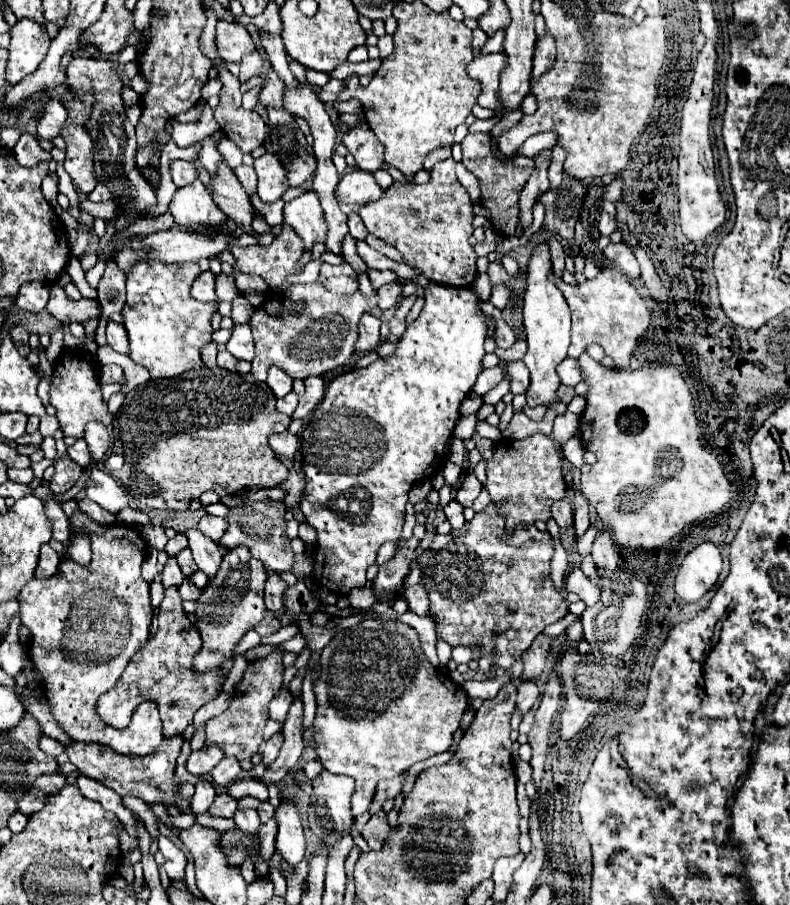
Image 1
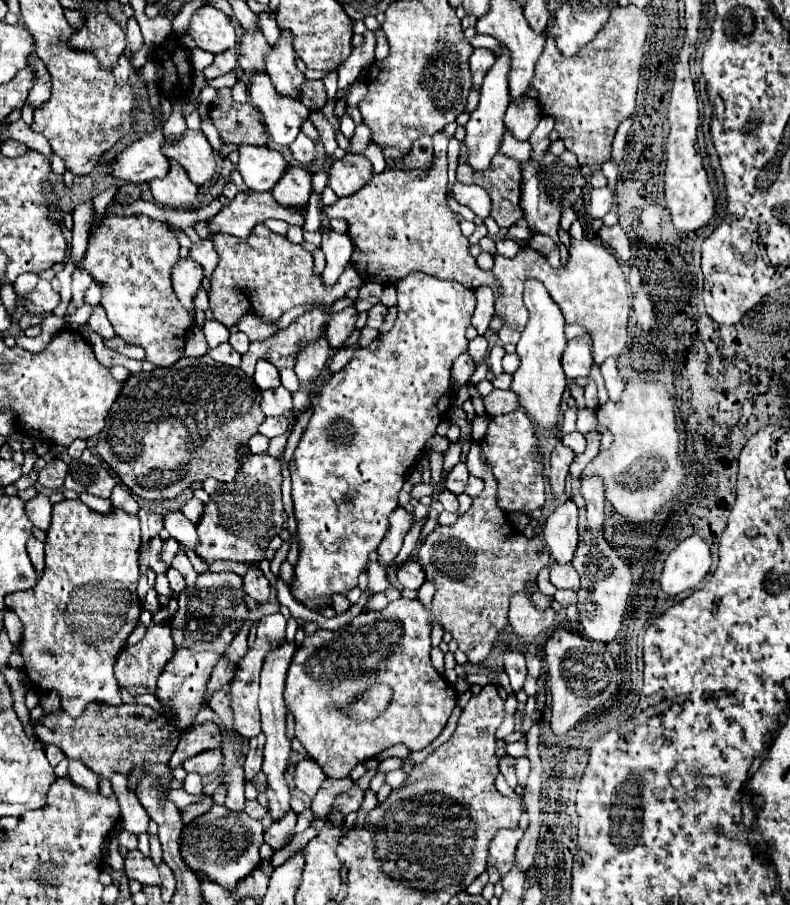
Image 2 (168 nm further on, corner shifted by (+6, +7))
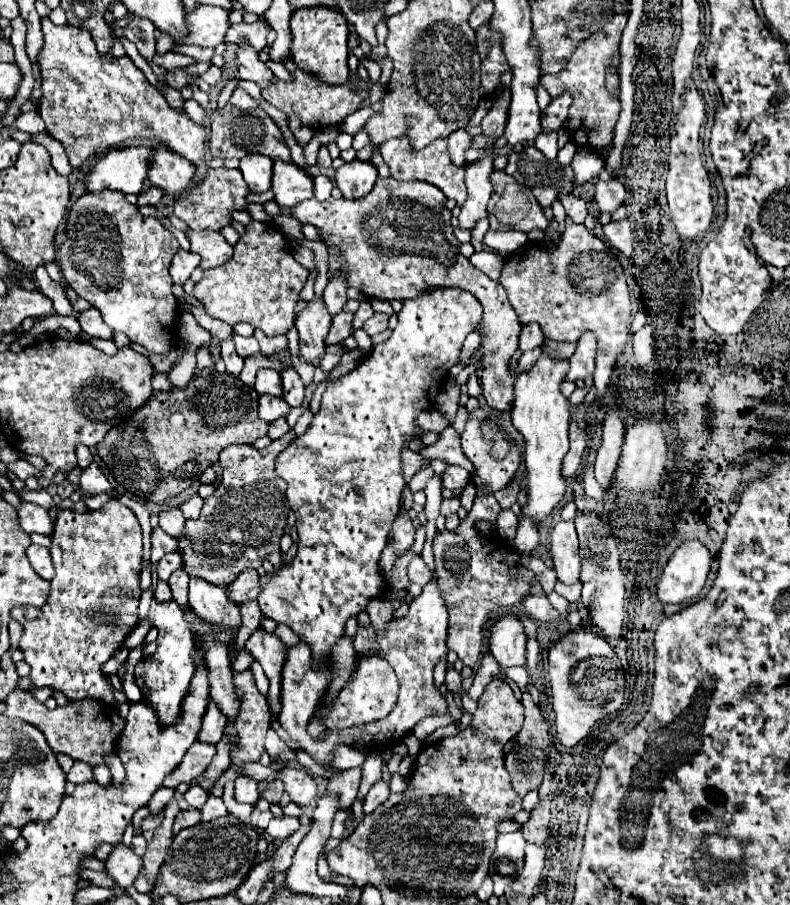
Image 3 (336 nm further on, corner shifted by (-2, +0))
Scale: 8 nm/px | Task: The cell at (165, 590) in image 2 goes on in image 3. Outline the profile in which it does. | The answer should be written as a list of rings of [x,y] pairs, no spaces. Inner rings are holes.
[[[158,580],[158,582],[152,586],[152,592],[154,592],[156,600],[162,600],[162,602],[166,602],[166,600],[172,600],[172,594],[170,594],[170,586],[168,586],[168,582],[162,582],[162,580]]]

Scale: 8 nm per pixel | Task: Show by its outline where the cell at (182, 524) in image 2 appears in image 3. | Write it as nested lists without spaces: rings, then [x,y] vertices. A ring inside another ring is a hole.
[[[180,508],[164,510],[164,512],[160,512],[158,516],[160,516],[160,528],[162,528],[166,534],[170,534],[170,536],[174,536],[174,538],[180,538],[180,536],[184,534],[184,522],[186,522],[186,518],[184,518],[184,514],[180,512]]]

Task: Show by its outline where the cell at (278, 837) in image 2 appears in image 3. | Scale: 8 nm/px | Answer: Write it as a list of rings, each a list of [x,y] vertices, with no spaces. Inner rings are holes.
[[[282,816],[282,818],[274,818],[274,820],[270,822],[270,826],[266,828],[266,832],[268,832],[268,836],[270,836],[272,840],[274,840],[274,838],[284,840],[284,838],[288,838],[298,826],[300,826],[300,820],[298,820],[298,818]]]

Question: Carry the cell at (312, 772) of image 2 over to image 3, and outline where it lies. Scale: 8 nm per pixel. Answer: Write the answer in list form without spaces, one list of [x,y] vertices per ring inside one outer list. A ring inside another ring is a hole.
[[[282,768],[280,780],[284,782],[284,792],[298,806],[312,804],[312,800],[316,798],[316,784],[314,784],[312,776],[306,770]]]

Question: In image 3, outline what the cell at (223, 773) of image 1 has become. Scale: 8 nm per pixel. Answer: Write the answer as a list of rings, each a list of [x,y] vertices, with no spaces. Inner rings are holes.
[[[194,742],[192,748],[188,748],[188,752],[184,754],[182,762],[164,778],[162,786],[176,790],[180,784],[190,784],[196,776],[200,776],[208,768],[214,754],[216,748],[212,748],[212,744]]]

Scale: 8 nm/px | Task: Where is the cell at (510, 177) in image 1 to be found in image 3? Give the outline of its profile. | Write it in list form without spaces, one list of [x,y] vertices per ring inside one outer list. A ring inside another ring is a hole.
[[[492,172],[492,198],[488,202],[490,230],[546,230],[548,220],[528,188],[506,172]]]

